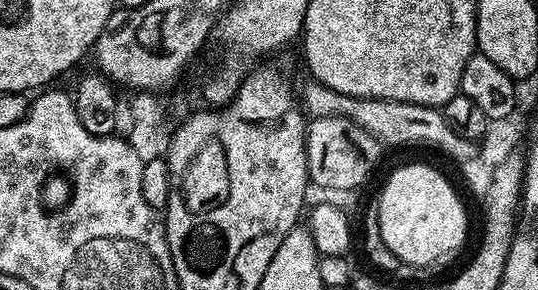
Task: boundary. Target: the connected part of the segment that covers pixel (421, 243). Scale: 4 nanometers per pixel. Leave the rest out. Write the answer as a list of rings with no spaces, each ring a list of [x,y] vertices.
[[[410,163],[407,167],[398,167],[386,179],[382,187],[382,196],[376,200],[380,237],[392,253],[396,253],[399,264],[410,267],[426,267],[437,259],[445,257],[449,251],[458,251],[466,239],[466,207],[454,187],[434,167],[426,163]]]

